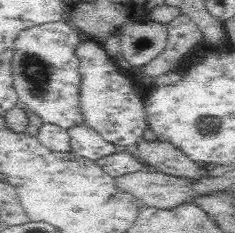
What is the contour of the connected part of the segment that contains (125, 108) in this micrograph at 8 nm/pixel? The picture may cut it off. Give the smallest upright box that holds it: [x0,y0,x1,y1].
[78,39,147,148]

